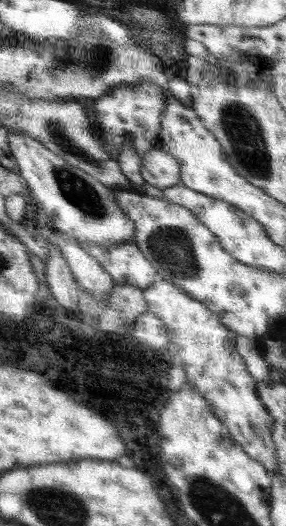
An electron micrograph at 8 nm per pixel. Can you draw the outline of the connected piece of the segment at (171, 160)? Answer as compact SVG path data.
M155 140L151 149L145 151L140 167L145 183L166 189L181 183L181 163L171 153L167 153L161 143Z

